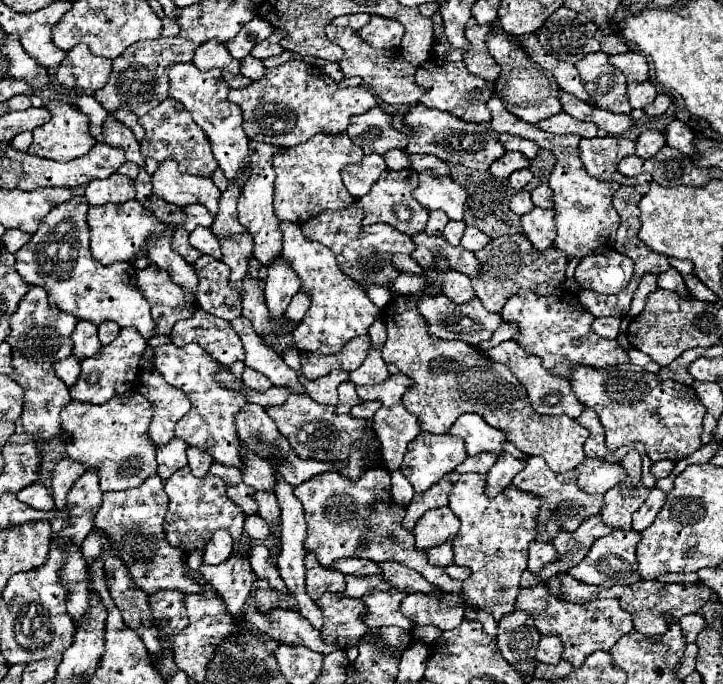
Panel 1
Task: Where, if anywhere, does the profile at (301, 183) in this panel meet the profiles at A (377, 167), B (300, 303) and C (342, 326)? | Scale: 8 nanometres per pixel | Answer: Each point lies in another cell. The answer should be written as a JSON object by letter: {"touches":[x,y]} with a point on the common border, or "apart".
{"A":{"touches":[346,183]},"B":"apart","C":{"touches":[291,222]}}

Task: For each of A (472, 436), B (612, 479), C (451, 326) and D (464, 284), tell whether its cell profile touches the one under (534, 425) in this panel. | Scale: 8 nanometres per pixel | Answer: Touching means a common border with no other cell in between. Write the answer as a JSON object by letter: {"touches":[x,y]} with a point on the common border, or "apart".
{"A":{"touches":[484,421]},"B":{"touches":[580,462]},"C":{"touches":[427,325]},"D":{"touches":[435,282]}}

